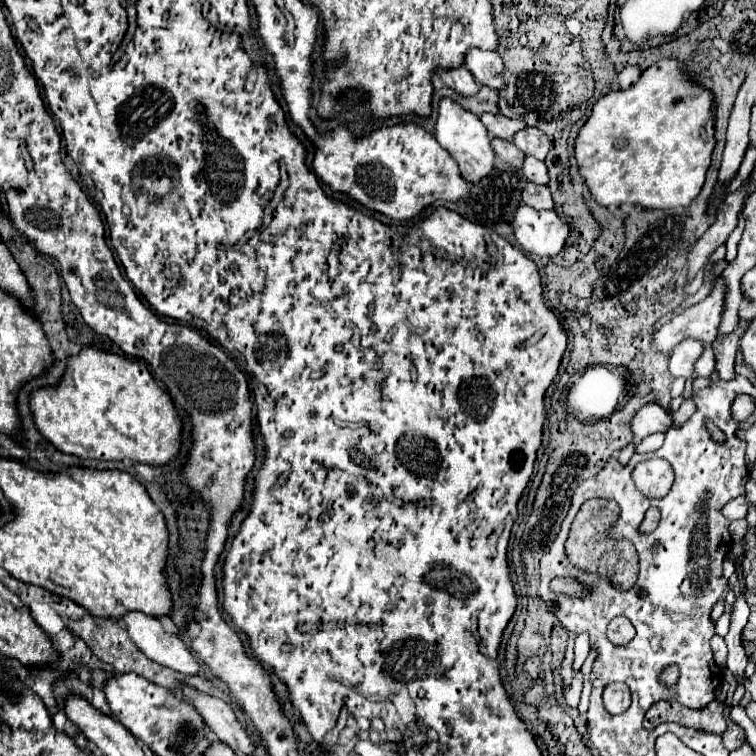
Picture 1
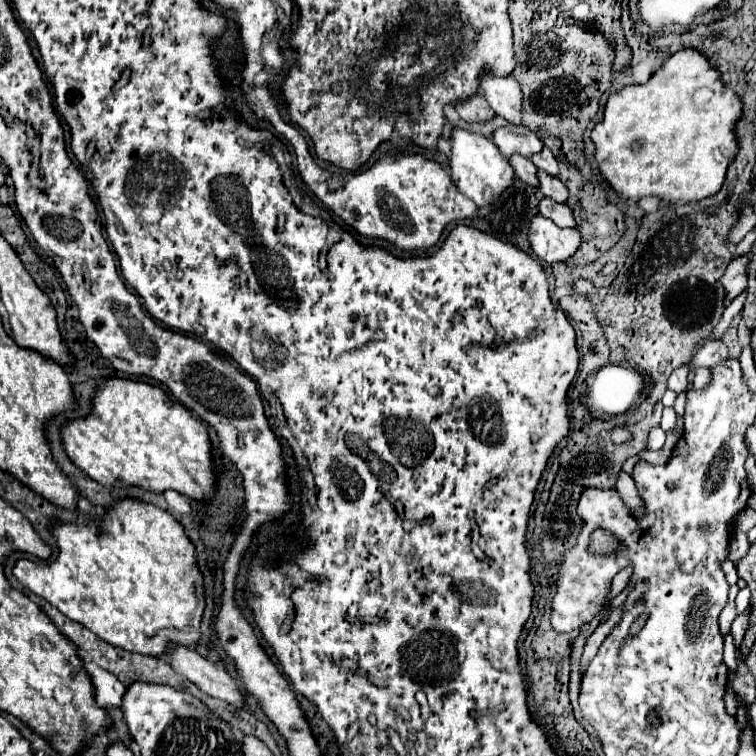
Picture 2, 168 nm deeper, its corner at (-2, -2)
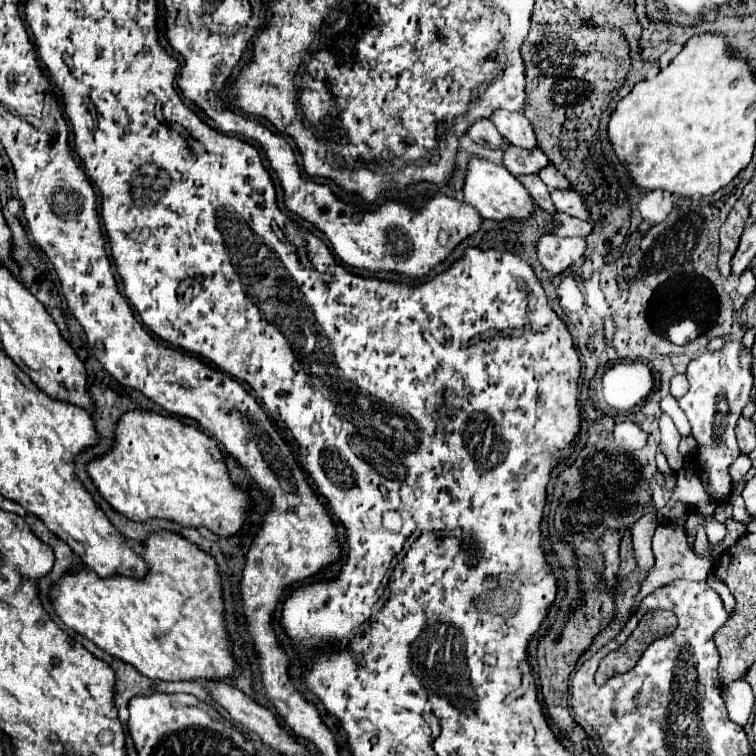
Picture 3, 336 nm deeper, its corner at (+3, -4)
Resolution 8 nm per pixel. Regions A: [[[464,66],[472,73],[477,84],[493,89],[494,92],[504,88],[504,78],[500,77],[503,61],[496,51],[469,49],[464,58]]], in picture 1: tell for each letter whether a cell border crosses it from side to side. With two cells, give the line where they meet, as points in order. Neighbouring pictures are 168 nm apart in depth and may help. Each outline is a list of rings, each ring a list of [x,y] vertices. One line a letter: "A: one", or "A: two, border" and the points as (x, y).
A: one

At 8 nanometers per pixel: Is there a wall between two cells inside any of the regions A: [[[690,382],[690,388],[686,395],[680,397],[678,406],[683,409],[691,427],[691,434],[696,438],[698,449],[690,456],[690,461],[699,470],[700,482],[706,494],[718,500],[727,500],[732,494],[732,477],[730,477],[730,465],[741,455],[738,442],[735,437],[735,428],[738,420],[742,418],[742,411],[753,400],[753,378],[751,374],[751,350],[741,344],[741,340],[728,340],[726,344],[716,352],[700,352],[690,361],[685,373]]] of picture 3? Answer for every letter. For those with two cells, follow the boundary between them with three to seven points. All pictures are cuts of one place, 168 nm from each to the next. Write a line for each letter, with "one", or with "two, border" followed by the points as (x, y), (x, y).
A: one

